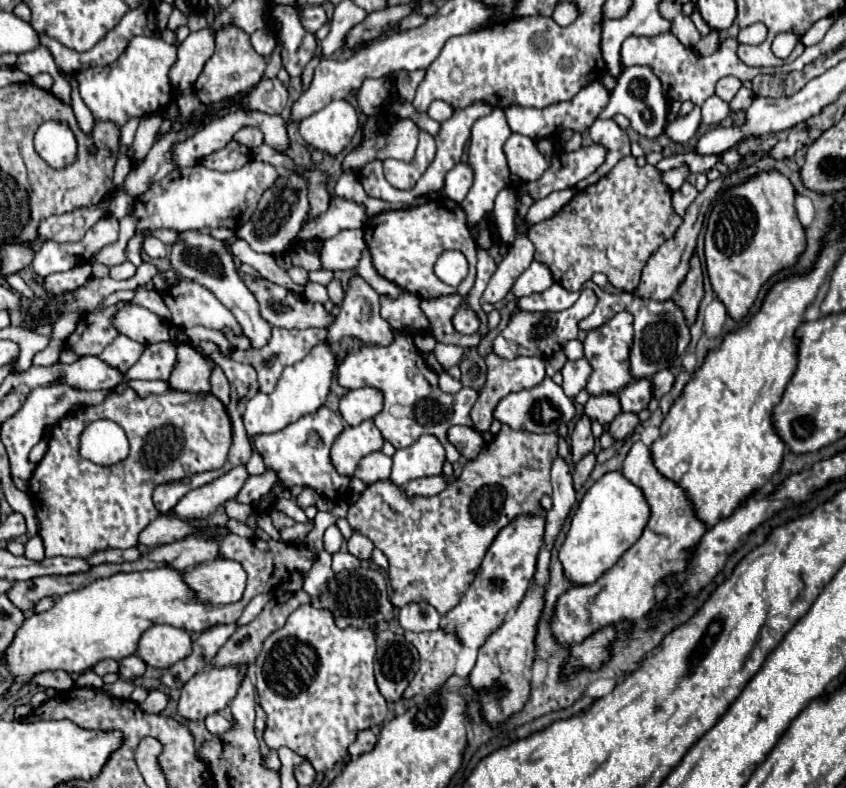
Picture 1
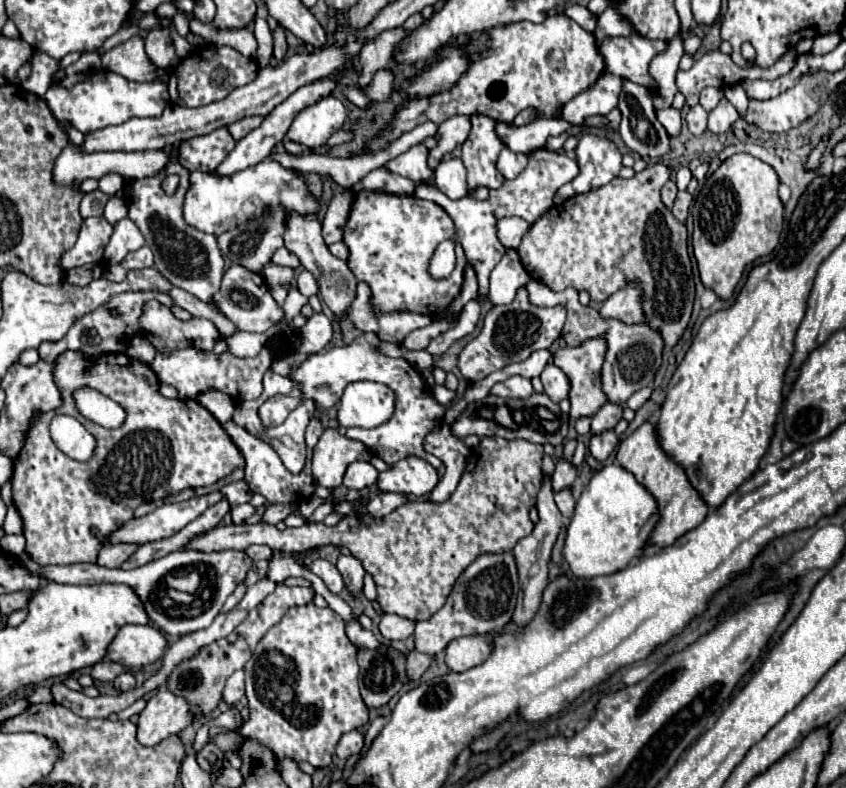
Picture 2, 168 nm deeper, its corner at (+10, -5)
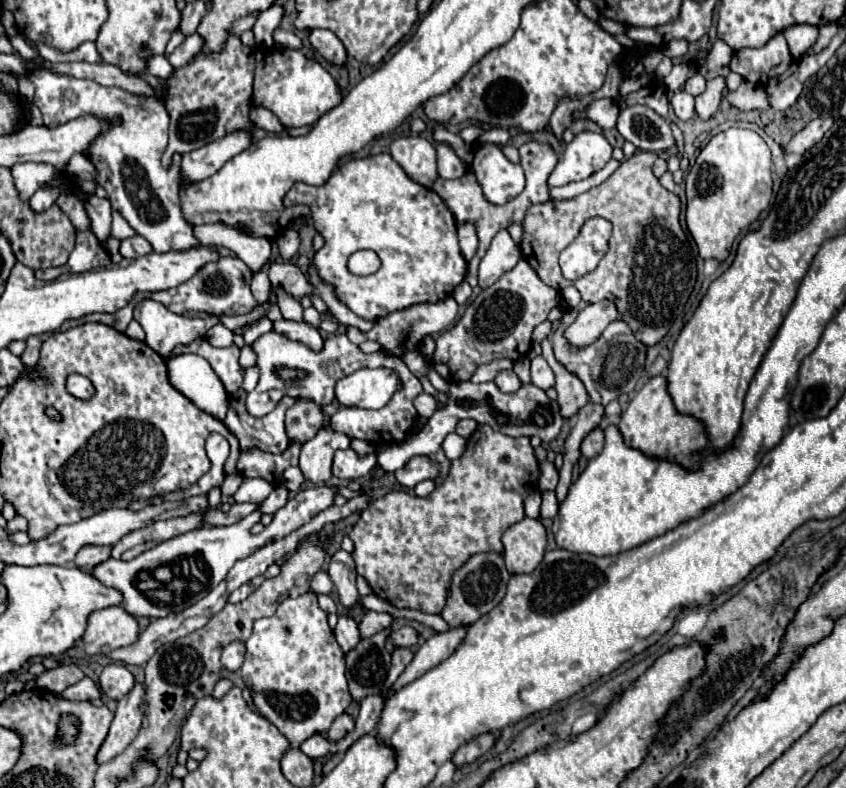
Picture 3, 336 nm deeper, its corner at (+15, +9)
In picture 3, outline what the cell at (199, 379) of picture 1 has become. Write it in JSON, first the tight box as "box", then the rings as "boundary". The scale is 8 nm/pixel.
{"box":[173,338,243,394],"boundary":[[[201,338],[201,340],[193,340],[187,346],[183,346],[183,344],[177,346],[173,350],[173,356],[177,356],[177,354],[203,356],[211,364],[211,368],[215,370],[215,374],[219,376],[219,380],[223,382],[223,386],[229,394],[239,390],[241,380],[243,380],[243,370],[239,368],[239,348],[235,344],[229,348],[215,348],[205,338]]]}

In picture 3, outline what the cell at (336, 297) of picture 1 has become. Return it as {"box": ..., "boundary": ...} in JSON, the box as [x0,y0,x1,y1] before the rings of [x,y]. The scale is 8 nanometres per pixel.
{"box":[273,320,323,352],"boundary":[[[279,320],[273,322],[273,330],[289,340],[297,340],[301,344],[305,344],[307,348],[313,348],[313,352],[321,350],[323,338],[319,334],[317,328],[305,324],[305,322],[291,322],[291,320]]]}

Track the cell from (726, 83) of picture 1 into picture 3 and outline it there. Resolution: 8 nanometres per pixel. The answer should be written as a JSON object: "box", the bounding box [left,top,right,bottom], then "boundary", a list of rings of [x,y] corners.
{"box":[683,72,705,96],"boundary":[[[695,72],[695,74],[685,82],[683,90],[689,92],[689,94],[693,94],[693,96],[699,96],[699,94],[705,90],[705,78],[703,78],[699,72]]]}

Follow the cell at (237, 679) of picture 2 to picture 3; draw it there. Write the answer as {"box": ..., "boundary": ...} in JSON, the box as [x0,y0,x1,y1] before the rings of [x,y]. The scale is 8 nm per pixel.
{"box":[221,640,245,672],"boundary":[[[235,640],[231,644],[227,644],[223,648],[223,654],[221,654],[221,664],[229,670],[229,672],[235,672],[241,668],[243,664],[243,656],[245,656],[245,644],[241,640]]]}

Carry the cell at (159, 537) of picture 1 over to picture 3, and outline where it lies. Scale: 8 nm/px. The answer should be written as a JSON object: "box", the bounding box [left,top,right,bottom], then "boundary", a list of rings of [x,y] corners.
{"box":[75,546,111,572],"boundary":[[[85,546],[75,556],[75,566],[83,572],[89,572],[89,568],[95,568],[97,564],[105,562],[111,556],[111,546]]]}

